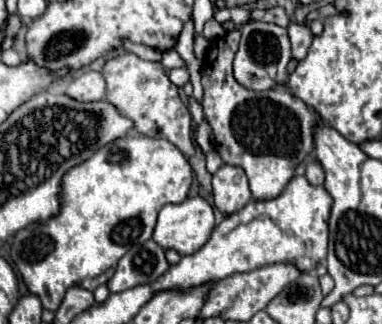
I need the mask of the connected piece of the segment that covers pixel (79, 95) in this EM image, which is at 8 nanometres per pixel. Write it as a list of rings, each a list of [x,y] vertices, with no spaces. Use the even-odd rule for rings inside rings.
[[[85,72],[69,82],[69,86],[65,88],[65,94],[79,102],[103,100],[105,98],[105,80],[103,80],[101,72]]]

